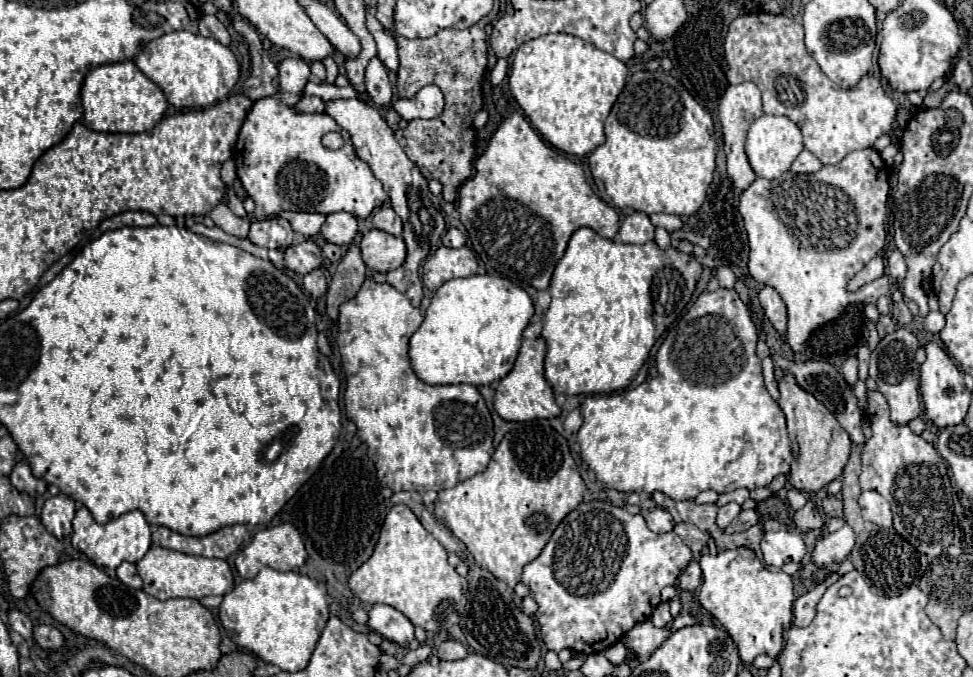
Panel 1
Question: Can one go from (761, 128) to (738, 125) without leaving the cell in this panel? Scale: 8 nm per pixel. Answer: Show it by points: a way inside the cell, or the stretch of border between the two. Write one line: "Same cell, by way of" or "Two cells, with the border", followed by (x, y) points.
Two cells, with the border (756, 177), (745, 152), (745, 144), (751, 124), (764, 113)

